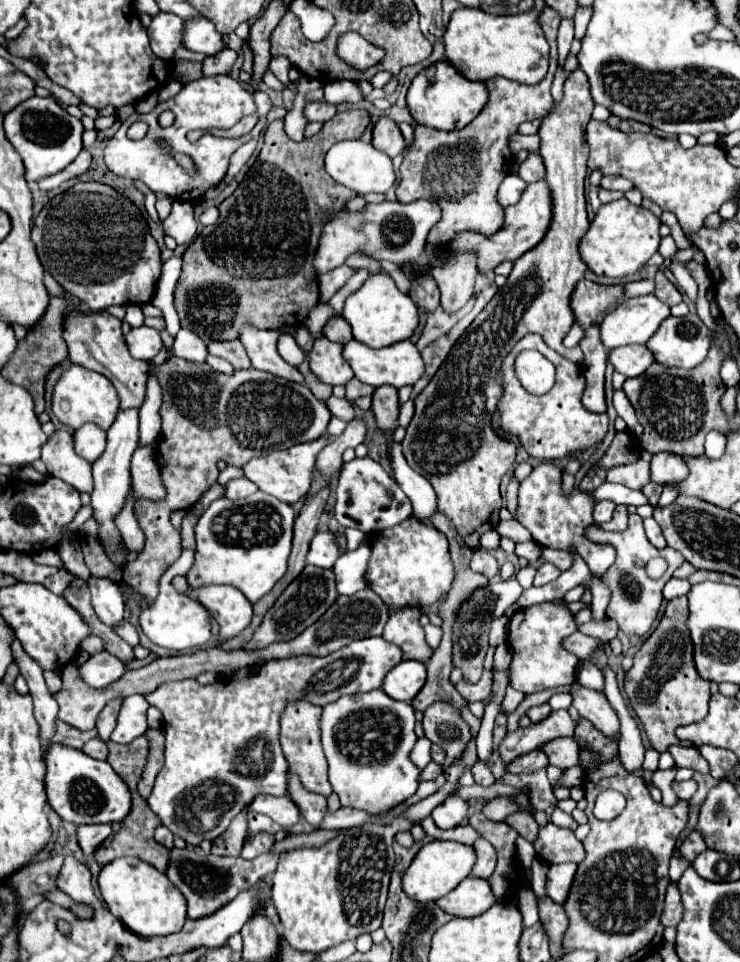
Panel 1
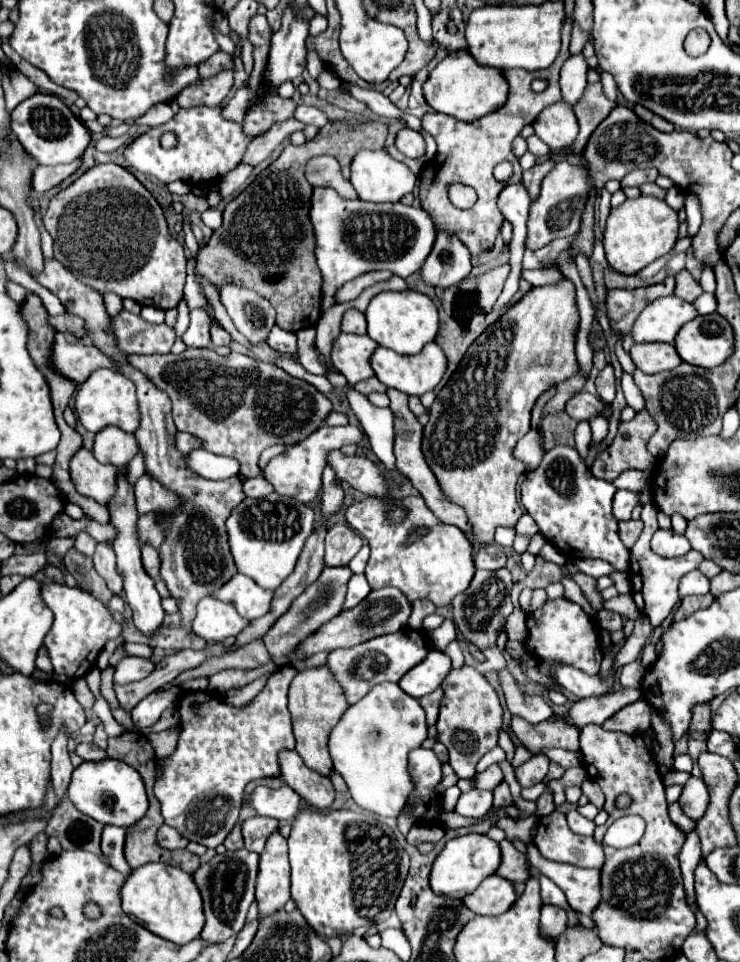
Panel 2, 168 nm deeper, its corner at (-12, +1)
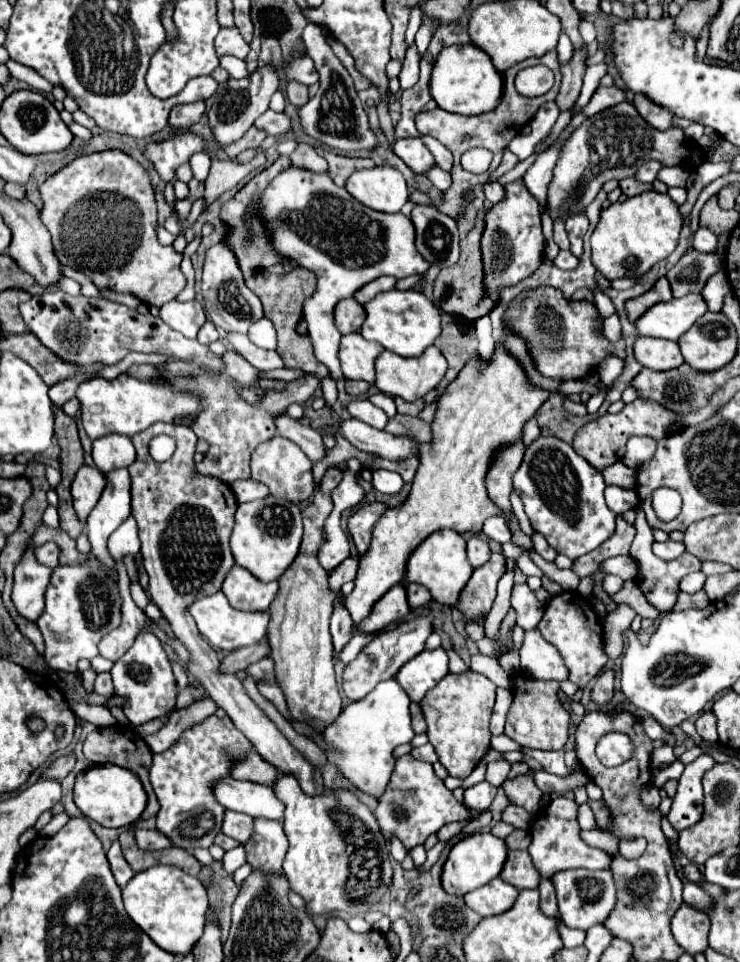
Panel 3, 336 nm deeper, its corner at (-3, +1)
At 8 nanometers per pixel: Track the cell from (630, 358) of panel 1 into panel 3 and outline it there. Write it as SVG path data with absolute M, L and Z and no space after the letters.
M639 337L635 341L635 357L643 367L653 371L669 371L685 363L679 345L669 339L655 339L655 337Z

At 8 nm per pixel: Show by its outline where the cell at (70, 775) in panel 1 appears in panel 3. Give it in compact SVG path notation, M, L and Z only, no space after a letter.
M97 765L77 775L75 803L83 815L101 823L103 827L125 827L135 823L147 805L147 793L135 773L117 765Z

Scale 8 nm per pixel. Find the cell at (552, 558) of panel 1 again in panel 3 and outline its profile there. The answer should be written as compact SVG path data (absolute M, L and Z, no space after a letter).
M629 555L613 557L613 559L605 561L605 565L601 567L601 571L619 575L623 579L635 579L637 577L637 569L639 569L639 563L633 557L629 557Z

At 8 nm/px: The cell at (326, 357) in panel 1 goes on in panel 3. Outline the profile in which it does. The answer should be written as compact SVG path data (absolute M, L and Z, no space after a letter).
M361 333L343 335L340 340L338 357L341 359L345 379L363 379L375 383L375 361L383 353L379 343L367 341Z

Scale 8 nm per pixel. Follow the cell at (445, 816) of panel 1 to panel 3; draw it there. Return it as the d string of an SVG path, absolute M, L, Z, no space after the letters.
M481 781L465 791L465 803L469 809L485 811L485 809L489 809L495 793L497 793L497 787L493 787L489 781Z

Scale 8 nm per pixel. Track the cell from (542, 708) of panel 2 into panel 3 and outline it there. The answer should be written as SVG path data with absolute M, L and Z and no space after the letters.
M471 655L471 669L485 675L487 679L491 679L497 687L505 687L505 689L511 689L509 685L509 673L505 673L501 669L501 665L497 661L493 661L493 657L487 657L487 655Z

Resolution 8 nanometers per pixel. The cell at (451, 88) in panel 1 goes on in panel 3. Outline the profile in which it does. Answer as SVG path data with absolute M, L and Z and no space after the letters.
M453 45L443 49L433 65L431 93L437 105L449 113L479 115L493 111L503 93L503 75L491 63L491 57L477 45Z

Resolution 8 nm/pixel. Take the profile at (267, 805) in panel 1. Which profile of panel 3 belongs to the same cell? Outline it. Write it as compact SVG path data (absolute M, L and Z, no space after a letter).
M223 777L213 783L213 795L225 809L231 811L241 811L251 817L267 817L267 819L283 817L285 805L277 801L271 787L259 783Z

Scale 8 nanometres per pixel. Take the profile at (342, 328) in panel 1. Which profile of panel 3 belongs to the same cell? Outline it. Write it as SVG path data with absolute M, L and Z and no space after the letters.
M343 299L335 307L335 323L341 335L359 331L365 321L365 309L355 299Z

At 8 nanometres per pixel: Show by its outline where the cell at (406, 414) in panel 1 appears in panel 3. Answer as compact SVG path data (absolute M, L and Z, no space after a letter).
M395 401L397 403L397 411L401 415L419 415L425 409L425 401L415 401L415 403L405 403L405 401Z

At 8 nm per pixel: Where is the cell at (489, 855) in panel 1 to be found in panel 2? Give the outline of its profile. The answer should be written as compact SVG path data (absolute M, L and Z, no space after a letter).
M502 841L500 843L500 851L502 851L502 861L500 867L496 871L496 875L508 879L508 881L520 881L524 883L530 877L530 869L526 865L526 859L522 853L518 853L514 849L514 845L510 841Z

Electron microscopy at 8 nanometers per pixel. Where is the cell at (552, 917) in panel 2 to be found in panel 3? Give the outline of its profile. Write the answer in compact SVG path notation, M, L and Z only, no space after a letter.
M541 879L539 885L541 891L541 909L545 915L557 915L557 899L555 899L555 887L551 879Z

